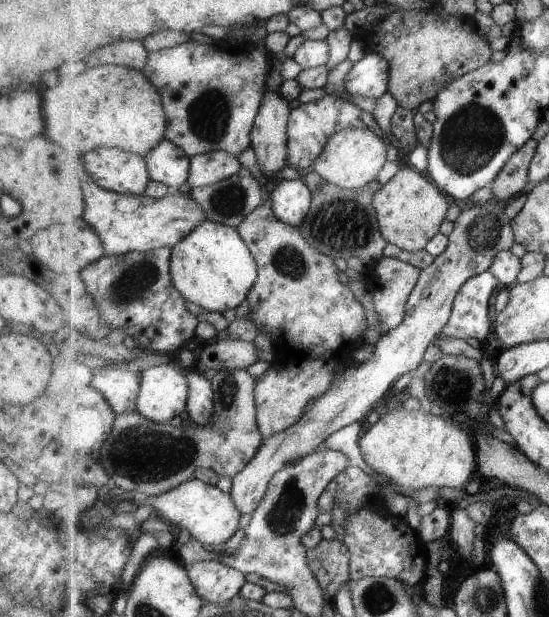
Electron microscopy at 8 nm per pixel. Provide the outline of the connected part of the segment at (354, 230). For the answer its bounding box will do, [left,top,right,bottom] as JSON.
[299,170,389,264]

